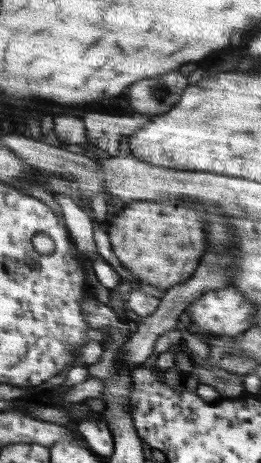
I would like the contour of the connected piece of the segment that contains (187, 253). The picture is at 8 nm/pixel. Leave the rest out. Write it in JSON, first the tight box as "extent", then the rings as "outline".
{"extent":[107,200,206,291],"outline":[[[170,200],[132,202],[125,206],[118,216],[113,218],[107,231],[112,250],[122,266],[130,271],[135,278],[138,278],[140,282],[143,280],[143,282],[163,291],[178,283],[186,282],[198,269],[200,256],[204,257],[204,252],[206,252],[206,248],[204,248],[206,246],[206,228],[196,226],[196,222],[200,224],[200,214],[198,214],[196,206],[184,204],[184,202],[173,204],[178,204],[178,208],[172,206]]]}

